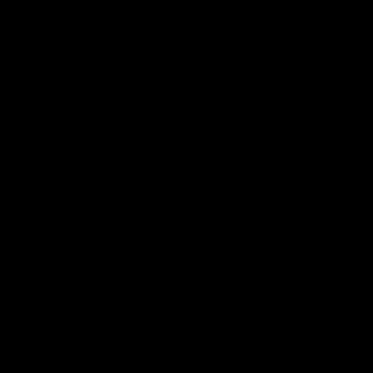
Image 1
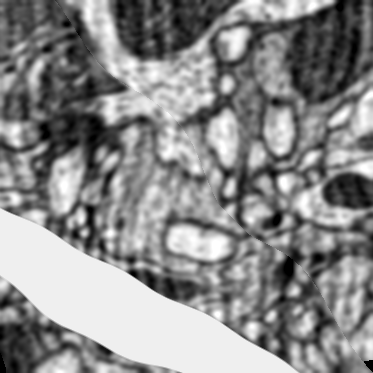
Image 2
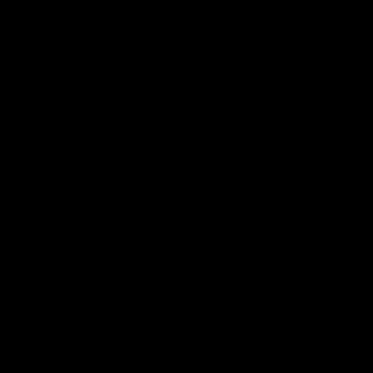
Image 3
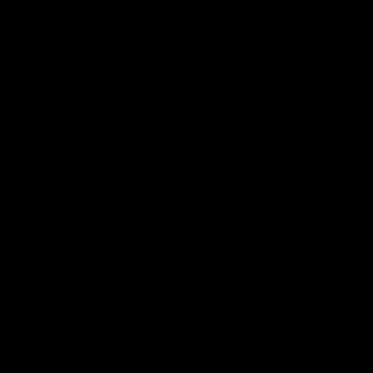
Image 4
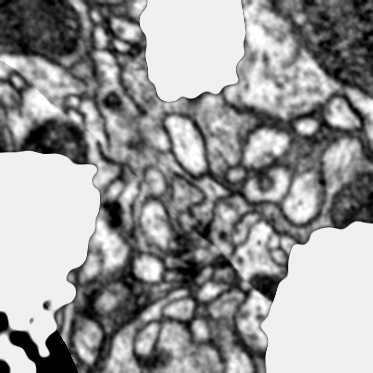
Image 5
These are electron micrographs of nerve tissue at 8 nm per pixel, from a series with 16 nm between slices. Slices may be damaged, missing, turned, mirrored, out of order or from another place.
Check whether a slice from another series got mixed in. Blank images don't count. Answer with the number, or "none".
none

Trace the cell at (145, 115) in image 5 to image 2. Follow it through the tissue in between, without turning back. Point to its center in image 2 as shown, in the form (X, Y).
(126, 216)

